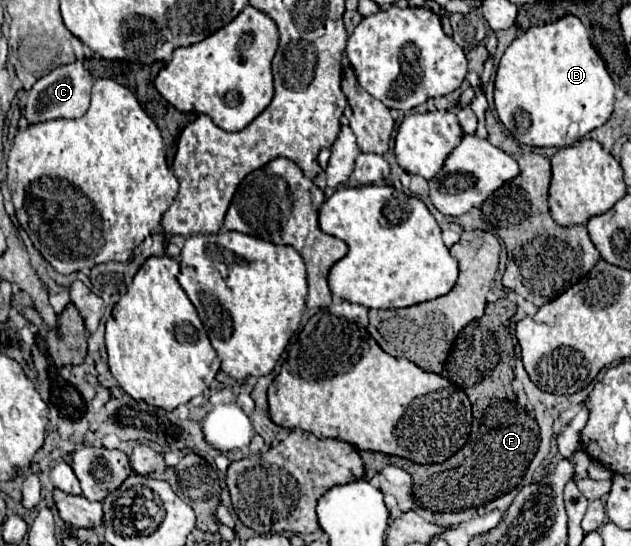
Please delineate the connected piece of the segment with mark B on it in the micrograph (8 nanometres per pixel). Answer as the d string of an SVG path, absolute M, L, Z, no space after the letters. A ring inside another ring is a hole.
M577 16L529 28L505 50L495 76L495 110L509 134L527 146L565 148L603 126L613 112L615 84Z

